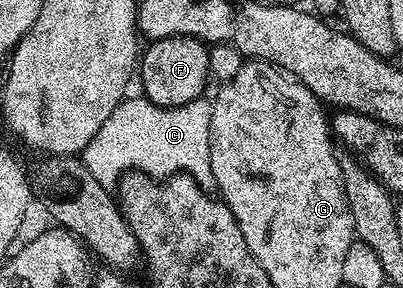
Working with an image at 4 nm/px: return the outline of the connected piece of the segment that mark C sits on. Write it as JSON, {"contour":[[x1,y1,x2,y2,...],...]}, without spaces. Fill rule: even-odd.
{"contour":[[126,97,110,113,106,125,98,129,94,141,86,145,82,162,100,187,112,189,130,171,150,175,159,181,181,173,190,175,201,187,213,186,210,169,210,117,207,98,177,107,159,107,143,97]]}

